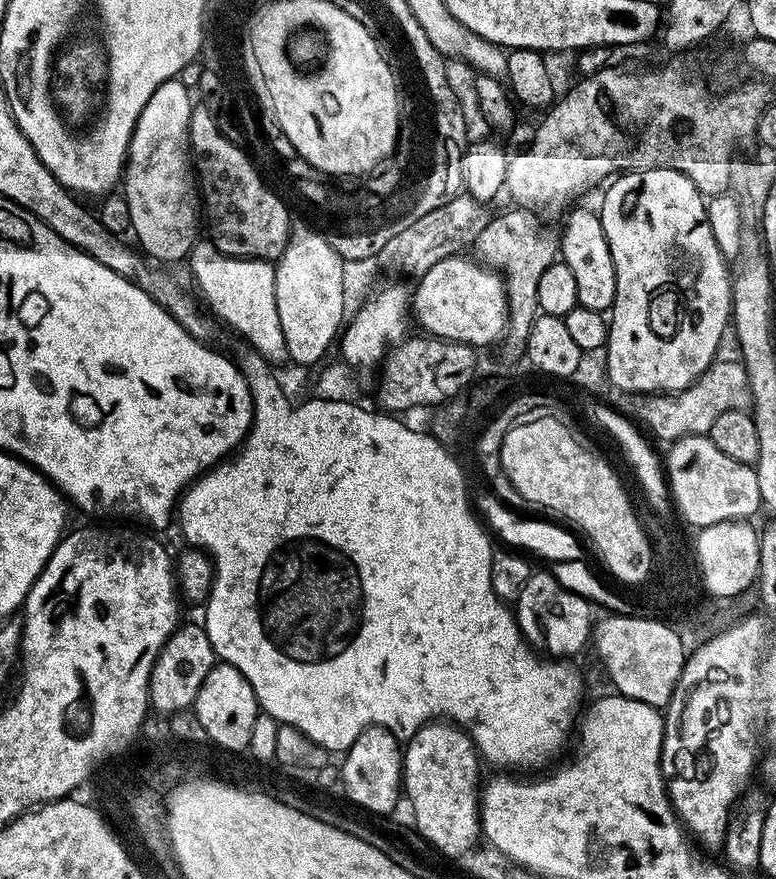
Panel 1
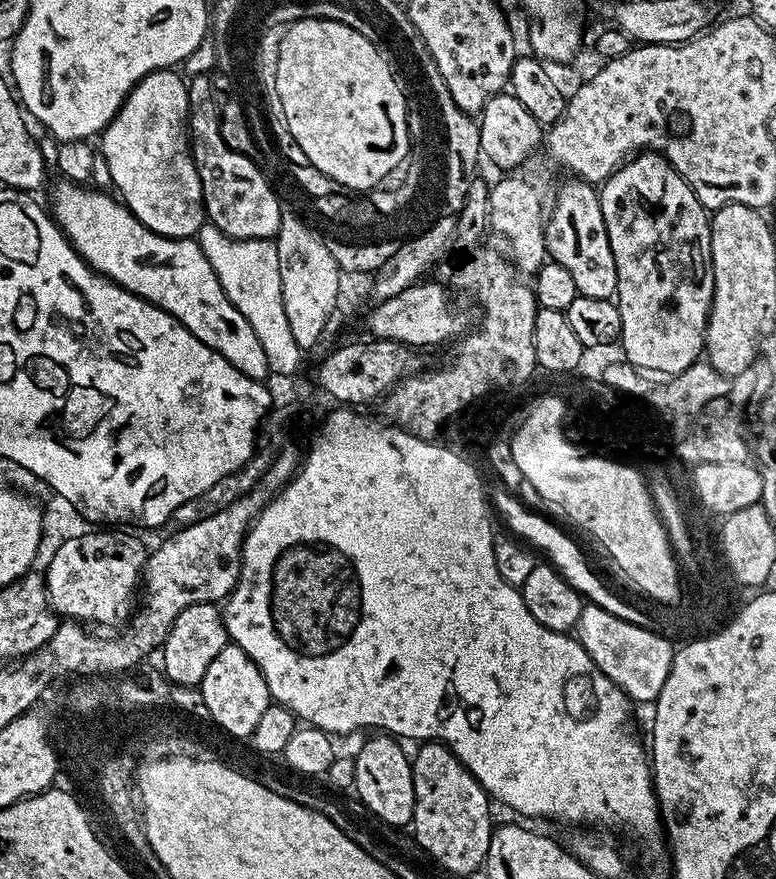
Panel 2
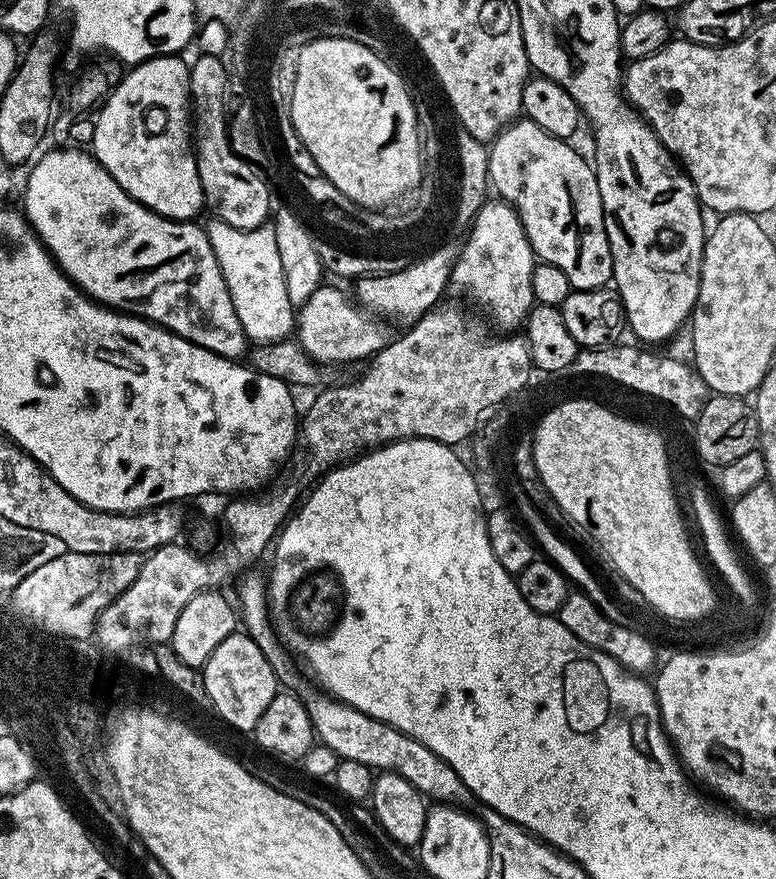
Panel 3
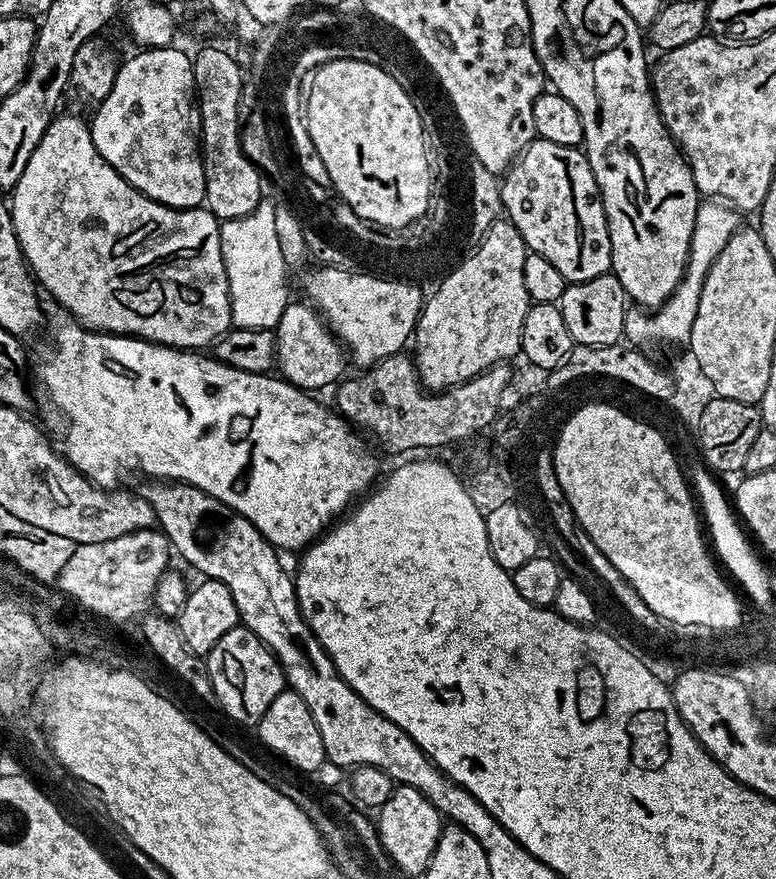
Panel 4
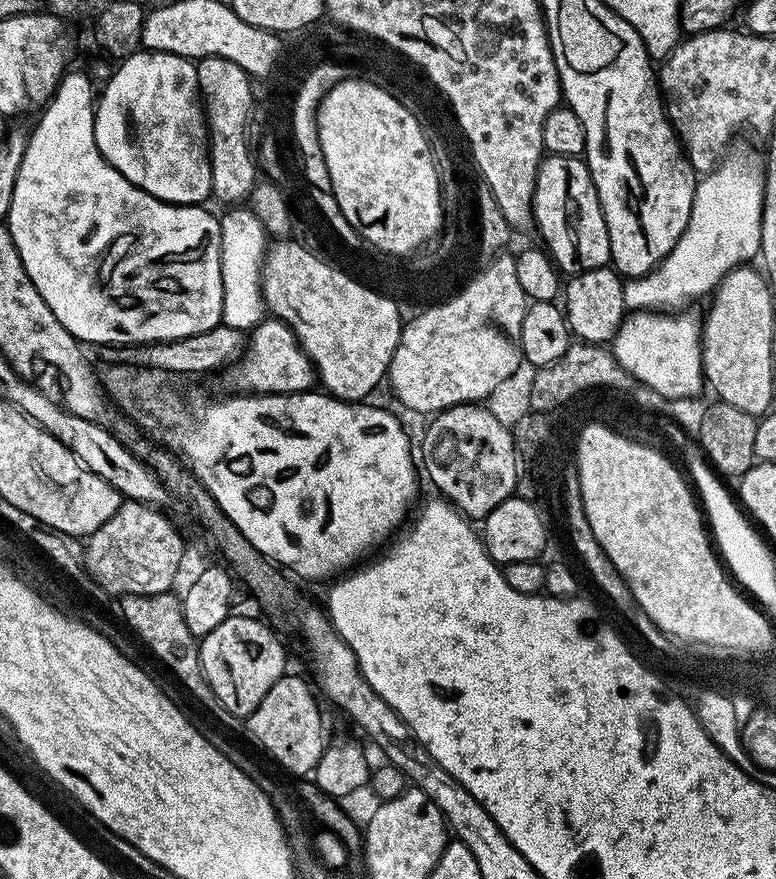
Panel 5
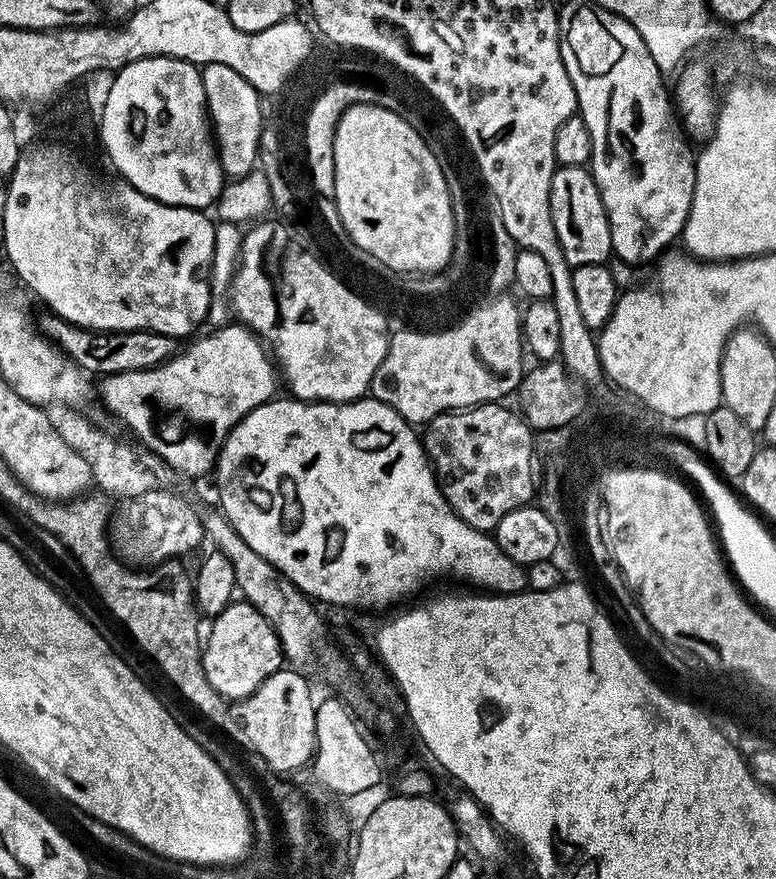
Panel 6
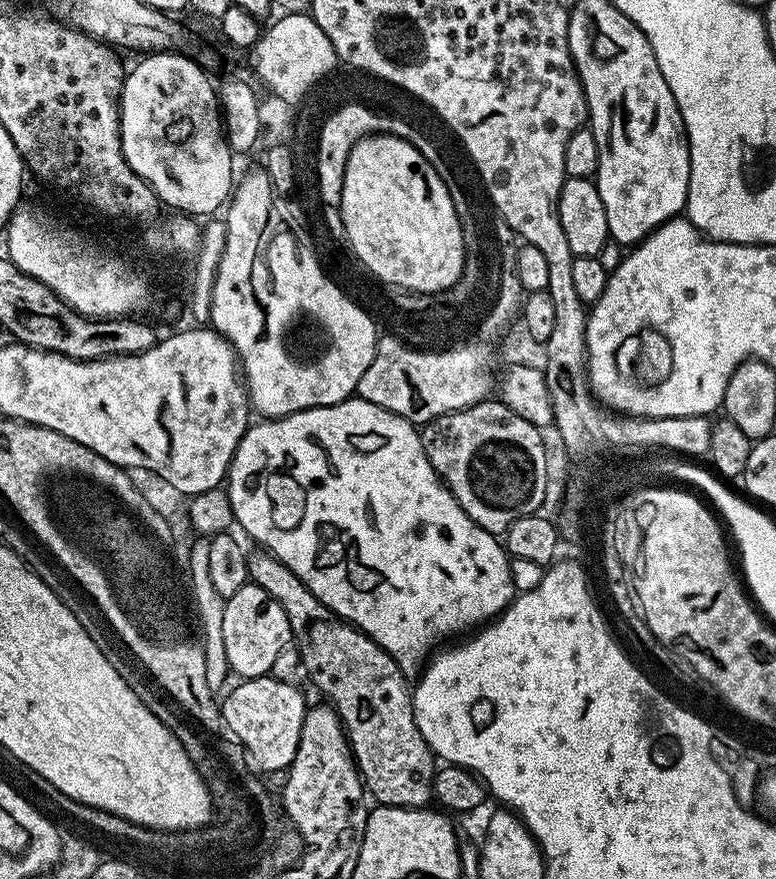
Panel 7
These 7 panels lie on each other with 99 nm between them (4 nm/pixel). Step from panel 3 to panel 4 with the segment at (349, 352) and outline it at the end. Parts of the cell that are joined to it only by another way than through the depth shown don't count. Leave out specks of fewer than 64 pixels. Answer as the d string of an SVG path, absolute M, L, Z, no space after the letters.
M289 302L286 310L282 310L282 318L276 323L275 367L289 384L312 394L317 391L315 388L331 389L345 375L346 352L315 307L311 303L303 303Z

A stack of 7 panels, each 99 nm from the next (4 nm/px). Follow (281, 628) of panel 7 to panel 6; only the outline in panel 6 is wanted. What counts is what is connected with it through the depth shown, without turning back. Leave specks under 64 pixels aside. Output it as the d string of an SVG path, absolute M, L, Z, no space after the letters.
M232 601L214 617L211 624L212 629L209 632L207 629L206 639L202 644L204 673L210 682L210 686L214 686L214 690L218 694L222 694L225 700L235 702L255 694L271 675L282 668L280 639L277 638L276 632L270 626L268 619L248 601Z

